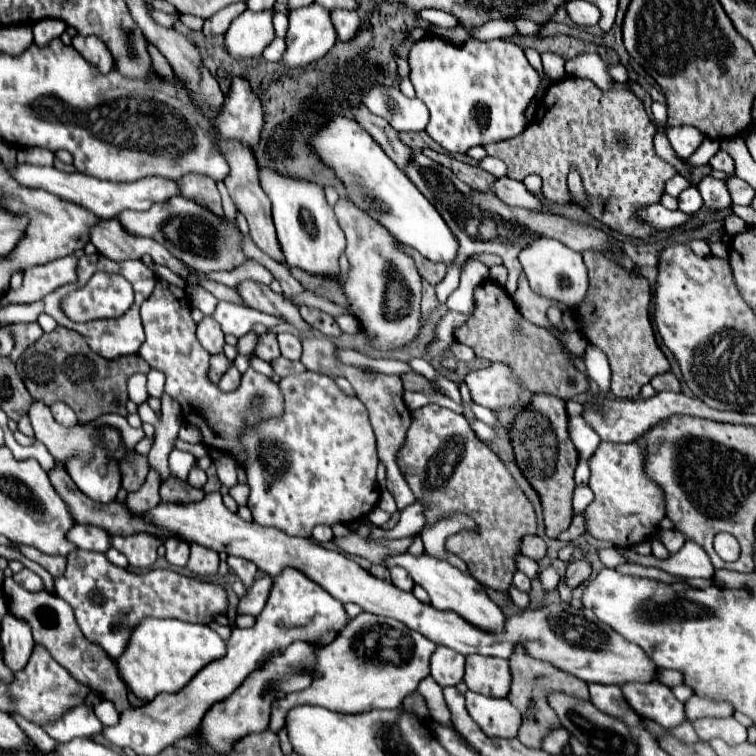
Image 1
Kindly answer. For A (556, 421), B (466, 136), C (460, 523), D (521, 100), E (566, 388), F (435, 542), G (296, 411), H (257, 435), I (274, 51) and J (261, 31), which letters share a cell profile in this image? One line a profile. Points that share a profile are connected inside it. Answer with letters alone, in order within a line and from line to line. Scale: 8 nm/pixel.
A
B D
C F
E
G H
I
J

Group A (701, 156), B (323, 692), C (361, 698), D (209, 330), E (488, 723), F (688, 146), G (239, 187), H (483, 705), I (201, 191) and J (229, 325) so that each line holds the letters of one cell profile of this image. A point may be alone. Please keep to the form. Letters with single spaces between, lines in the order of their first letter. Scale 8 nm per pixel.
A
B C
D
E H
F
G
I
J

